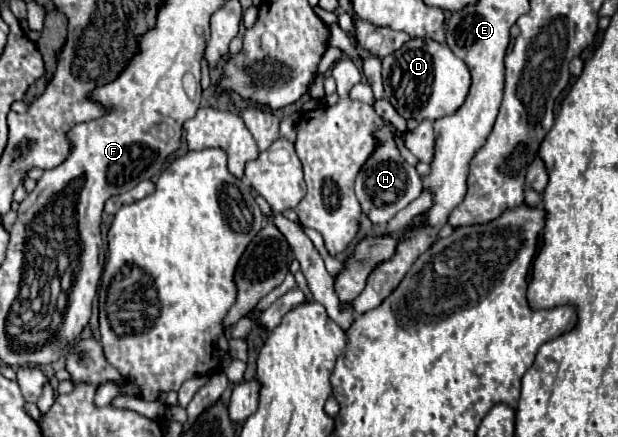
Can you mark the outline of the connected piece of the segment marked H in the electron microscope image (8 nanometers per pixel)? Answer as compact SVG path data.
M382 126L382 130L378 130L374 136L380 140L380 146L372 152L356 178L356 198L362 206L362 212L372 220L372 224L384 226L396 212L400 212L420 196L422 178L418 176L416 168L400 156L394 142L394 130L390 126Z

